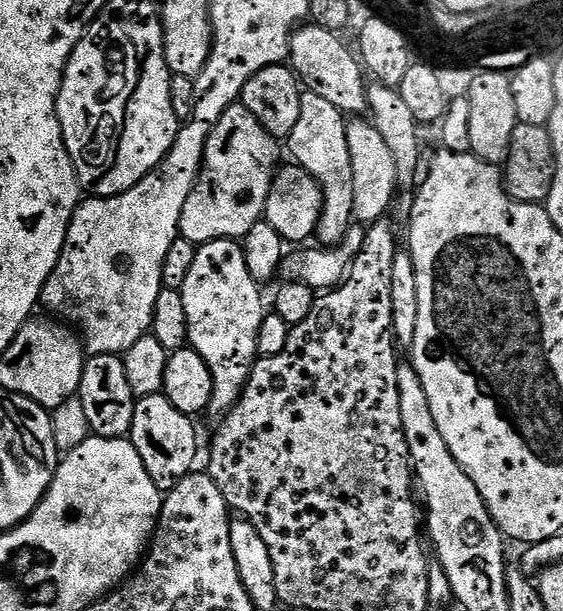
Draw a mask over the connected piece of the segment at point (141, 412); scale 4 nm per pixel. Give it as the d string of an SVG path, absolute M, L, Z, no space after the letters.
M142 399L137 402L132 437L135 442L144 446L142 461L150 470L152 479L163 490L169 491L195 468L194 460L198 457L198 429L194 426L195 418L191 414L181 413L165 399L158 400Z

